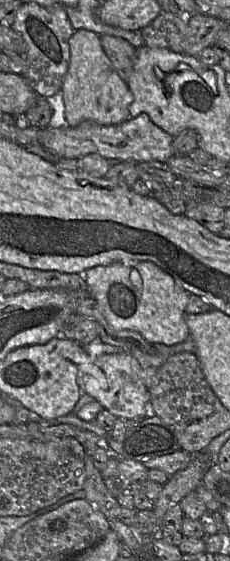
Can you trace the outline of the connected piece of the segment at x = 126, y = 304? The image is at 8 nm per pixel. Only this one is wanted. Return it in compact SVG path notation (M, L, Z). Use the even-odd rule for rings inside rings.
M122 261L99 265L87 269L82 276L87 290L115 330L133 330L151 344L167 346L181 343L189 337L185 310L190 294L154 263Z

